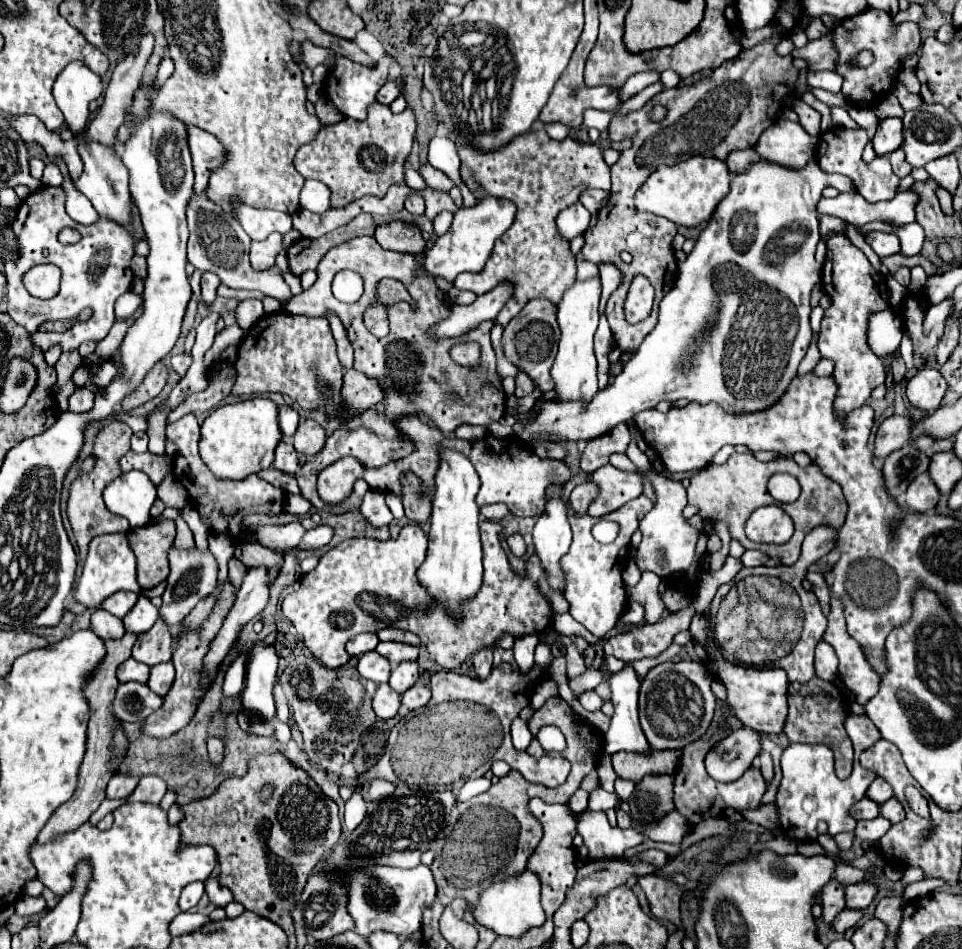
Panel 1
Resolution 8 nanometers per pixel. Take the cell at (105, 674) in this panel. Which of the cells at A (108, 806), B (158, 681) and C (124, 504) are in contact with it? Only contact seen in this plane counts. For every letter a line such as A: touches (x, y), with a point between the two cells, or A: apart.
A: touches (96, 810)
B: apart
C: apart

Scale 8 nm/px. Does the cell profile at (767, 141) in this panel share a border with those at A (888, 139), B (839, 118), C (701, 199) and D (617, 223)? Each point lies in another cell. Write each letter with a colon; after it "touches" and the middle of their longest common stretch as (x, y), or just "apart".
A: apart
B: apart
C: apart
D: touches (762, 133)

